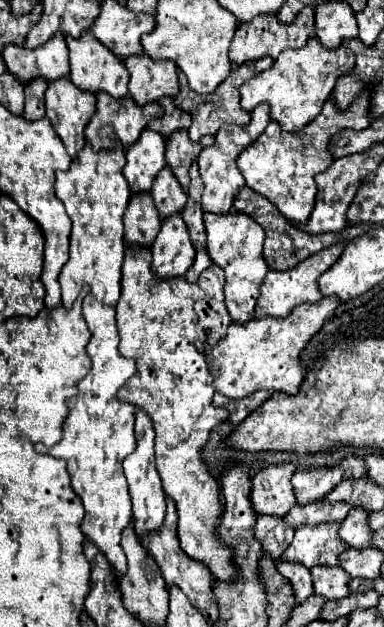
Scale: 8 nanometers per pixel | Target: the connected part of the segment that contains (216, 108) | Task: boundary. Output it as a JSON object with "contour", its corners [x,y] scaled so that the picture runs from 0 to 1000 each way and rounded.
{"contour":[[[466,112],[461,118],[466,118],[471,147],[466,147],[466,153],[456,156],[456,169],[471,172],[477,179],[492,179],[492,182],[497,182],[503,198],[497,198],[497,204],[492,204],[492,220],[497,220],[503,226],[513,226],[513,223],[518,223],[523,217],[534,217],[534,214],[560,214],[560,211],[576,204],[576,198],[586,198],[586,195],[591,195],[591,198],[617,198],[617,201],[643,201],[643,198],[648,198],[654,185],[648,185],[643,179],[633,179],[628,169],[622,169],[622,137],[628,137],[628,131],[617,131],[622,124],[607,124],[607,121],[591,124],[586,134],[560,144],[560,150],[544,150],[539,156],[529,156],[523,150],[508,150],[508,147],[487,137],[487,124],[482,124],[482,118],[477,118],[471,112]]]}

